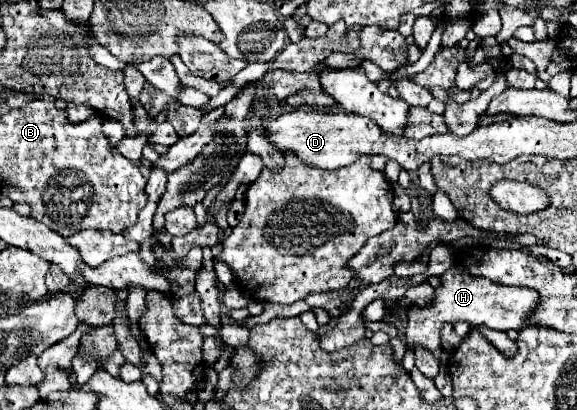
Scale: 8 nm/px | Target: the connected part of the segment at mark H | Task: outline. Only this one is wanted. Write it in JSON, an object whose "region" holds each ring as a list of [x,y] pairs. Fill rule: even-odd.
{"region":[[[451,266],[441,276],[441,286],[435,290],[433,304],[427,308],[409,306],[409,320],[407,320],[407,350],[415,350],[415,346],[427,348],[440,368],[446,364],[441,360],[441,326],[445,322],[469,322],[471,326],[485,324],[493,330],[521,330],[529,326],[529,316],[537,310],[541,296],[527,286],[503,286],[493,284],[491,280],[485,280],[481,276],[469,276],[461,266]]]}

